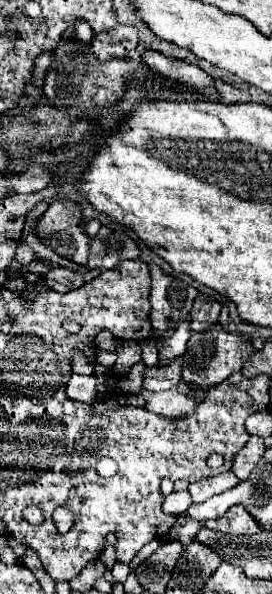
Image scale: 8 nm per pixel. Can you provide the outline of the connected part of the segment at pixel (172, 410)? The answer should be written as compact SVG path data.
M144 389L144 401L146 401L146 409L160 413L164 417L180 417L186 415L188 411L194 411L194 407L198 405L194 399L178 393L176 389L168 389L168 391L148 391Z

